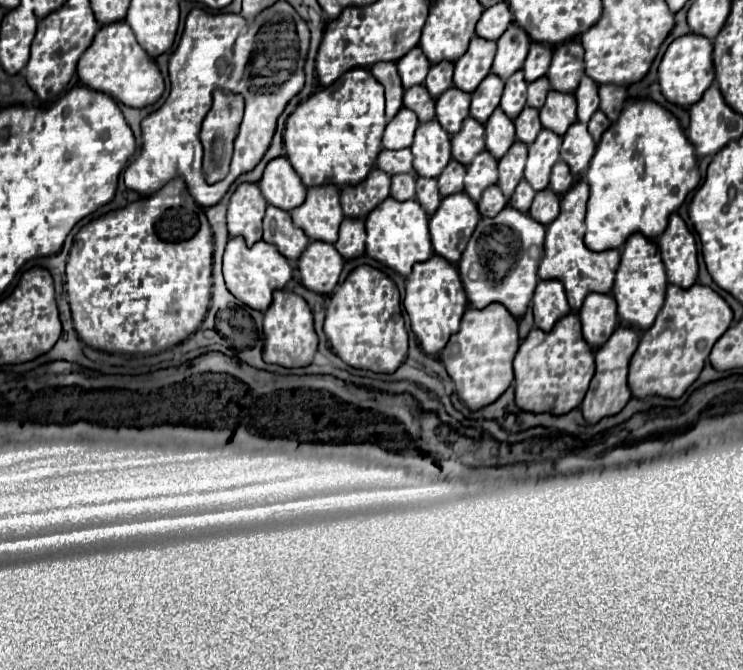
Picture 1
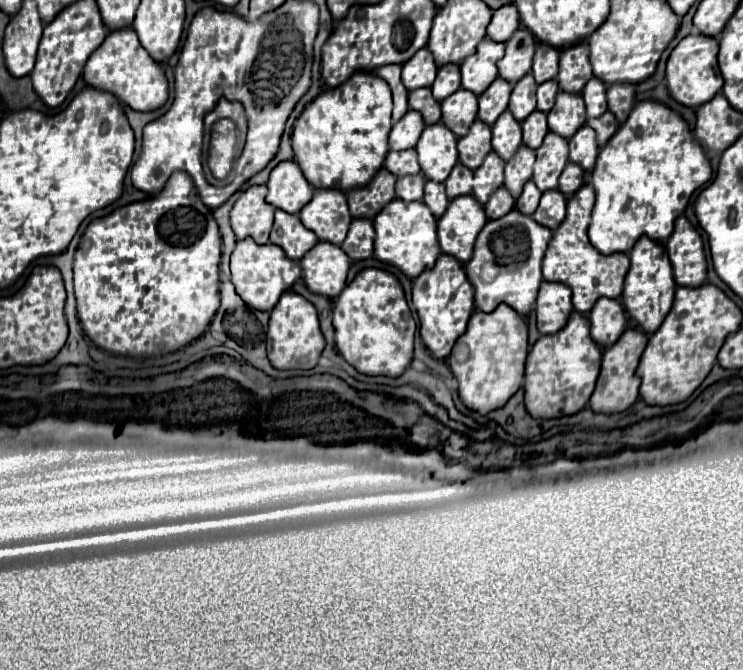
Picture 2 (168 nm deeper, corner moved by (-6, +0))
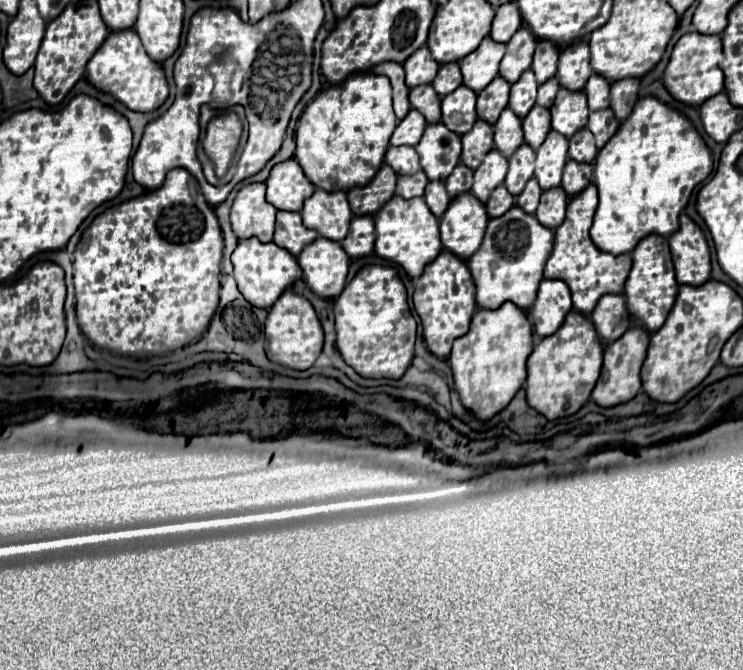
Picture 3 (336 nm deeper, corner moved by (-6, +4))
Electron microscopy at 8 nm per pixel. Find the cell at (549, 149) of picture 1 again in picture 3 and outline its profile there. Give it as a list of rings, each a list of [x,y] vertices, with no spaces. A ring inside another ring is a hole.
[[[550,131],[546,141],[536,151],[536,171],[534,177],[538,179],[540,187],[552,189],[558,187],[562,181],[562,169],[568,161],[568,139],[558,131]]]

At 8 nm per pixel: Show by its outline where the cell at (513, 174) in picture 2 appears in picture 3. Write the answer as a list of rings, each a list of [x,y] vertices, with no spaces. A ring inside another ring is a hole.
[[[520,145],[516,149],[516,153],[508,159],[510,163],[510,169],[506,173],[506,179],[504,179],[504,185],[506,189],[516,197],[522,193],[526,181],[532,177],[534,173],[534,159],[536,159],[536,153],[530,145]]]

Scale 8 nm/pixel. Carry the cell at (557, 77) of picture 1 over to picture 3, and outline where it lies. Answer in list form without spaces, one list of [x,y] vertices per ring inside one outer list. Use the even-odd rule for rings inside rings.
[[[576,41],[560,53],[556,77],[562,87],[570,91],[582,91],[592,73],[590,49],[586,41]]]

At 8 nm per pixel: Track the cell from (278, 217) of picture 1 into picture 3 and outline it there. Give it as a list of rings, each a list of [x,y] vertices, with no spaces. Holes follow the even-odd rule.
[[[278,211],[278,215],[276,215],[276,233],[274,233],[274,243],[278,247],[288,249],[296,257],[316,237],[318,237],[318,233],[314,229],[308,229],[308,227],[302,225],[300,213]]]

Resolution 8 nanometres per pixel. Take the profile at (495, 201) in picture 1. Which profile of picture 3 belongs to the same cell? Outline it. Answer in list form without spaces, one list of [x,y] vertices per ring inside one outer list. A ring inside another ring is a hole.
[[[500,185],[500,187],[496,187],[496,189],[492,191],[492,195],[490,195],[488,203],[486,203],[486,211],[488,211],[490,217],[500,217],[500,215],[504,215],[512,205],[514,205],[514,197],[508,193],[508,189],[506,189],[504,185]]]

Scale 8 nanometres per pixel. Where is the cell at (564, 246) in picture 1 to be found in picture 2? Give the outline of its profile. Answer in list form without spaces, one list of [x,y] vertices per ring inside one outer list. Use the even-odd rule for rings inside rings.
[[[584,185],[568,199],[566,219],[554,231],[554,237],[548,243],[548,251],[542,263],[542,273],[546,281],[558,281],[572,289],[572,305],[580,313],[588,313],[600,297],[618,299],[622,295],[624,277],[630,269],[630,257],[626,253],[602,255],[588,241],[586,231],[588,231],[592,207],[594,207],[594,187]]]

